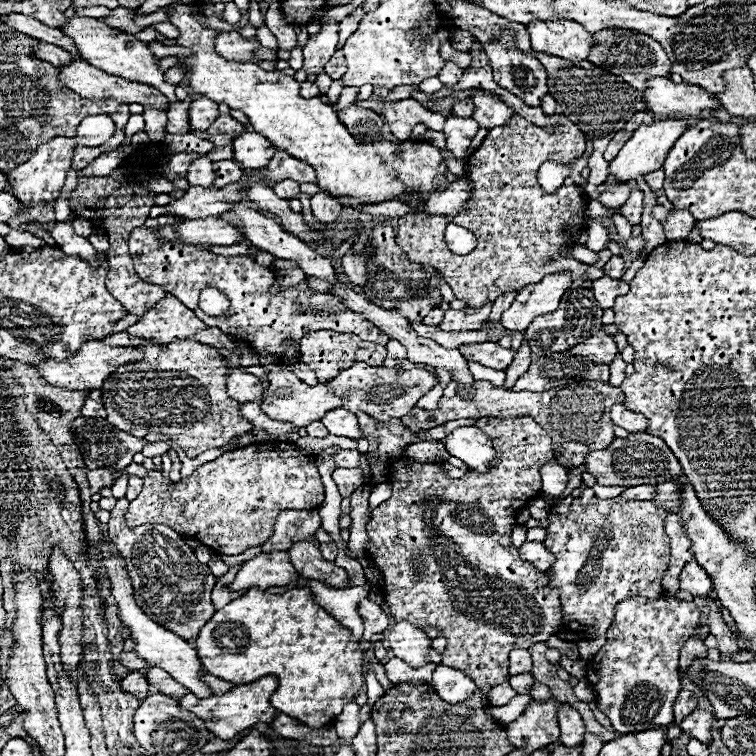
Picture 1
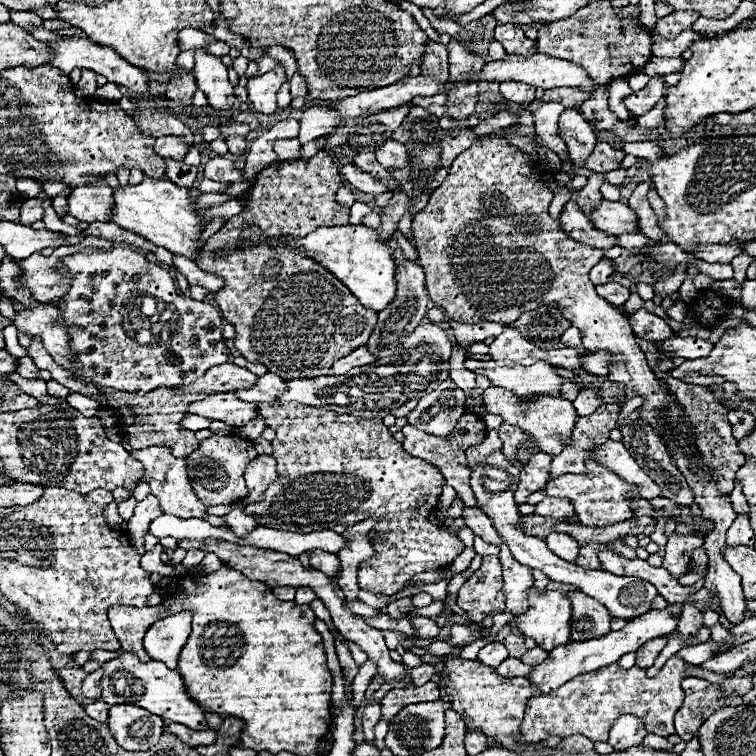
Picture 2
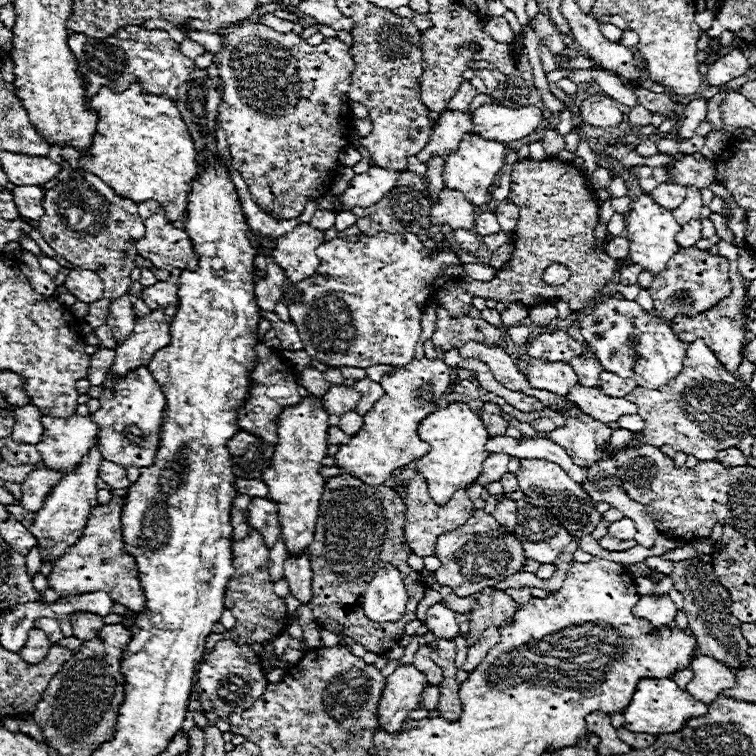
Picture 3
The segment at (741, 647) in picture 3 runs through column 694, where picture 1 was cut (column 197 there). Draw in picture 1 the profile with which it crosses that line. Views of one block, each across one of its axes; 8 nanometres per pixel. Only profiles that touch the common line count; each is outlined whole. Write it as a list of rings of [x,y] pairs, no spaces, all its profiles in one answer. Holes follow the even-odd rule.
[[[126,498],[116,501],[107,524],[107,534],[126,562],[136,604],[156,624],[164,626],[166,630],[172,630],[186,642],[192,642],[198,638],[202,626],[206,626],[206,622],[216,612],[216,606],[212,604],[212,598],[210,598],[214,588],[214,576],[208,566],[196,560],[194,552],[184,544],[182,536],[178,536],[172,528],[166,528],[166,526],[128,528],[125,515],[128,512],[129,503]]]

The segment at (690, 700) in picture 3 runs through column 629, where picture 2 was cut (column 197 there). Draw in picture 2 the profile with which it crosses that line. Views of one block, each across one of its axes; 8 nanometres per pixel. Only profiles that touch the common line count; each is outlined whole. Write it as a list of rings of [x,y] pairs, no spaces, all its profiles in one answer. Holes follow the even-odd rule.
[[[122,652],[118,658],[114,660],[108,660],[100,666],[104,670],[104,678],[108,678],[108,684],[110,686],[118,686],[118,688],[128,688],[128,690],[134,690],[134,684],[140,684],[142,686],[142,694],[132,694],[132,704],[144,708],[144,710],[152,710],[152,714],[160,714],[160,718],[164,720],[172,720],[172,722],[180,722],[192,730],[206,730],[206,722],[204,722],[204,710],[200,706],[196,706],[196,702],[190,702],[186,690],[184,690],[184,684],[182,684],[182,678],[180,674],[176,674],[176,670],[172,670],[172,694],[168,696],[166,692],[166,682],[162,678],[162,672],[160,672],[160,666],[156,670],[156,664],[154,662],[140,662],[136,658],[136,654],[130,654],[130,652]]]

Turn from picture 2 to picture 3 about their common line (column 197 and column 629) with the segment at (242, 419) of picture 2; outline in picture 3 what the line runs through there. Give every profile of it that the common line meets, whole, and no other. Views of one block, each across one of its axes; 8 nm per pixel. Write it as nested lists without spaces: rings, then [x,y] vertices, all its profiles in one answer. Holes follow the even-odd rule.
[[[582,384],[570,388],[568,400],[598,422],[616,422],[620,416],[636,414],[636,404],[628,402],[626,398],[610,398],[600,390],[586,388]]]

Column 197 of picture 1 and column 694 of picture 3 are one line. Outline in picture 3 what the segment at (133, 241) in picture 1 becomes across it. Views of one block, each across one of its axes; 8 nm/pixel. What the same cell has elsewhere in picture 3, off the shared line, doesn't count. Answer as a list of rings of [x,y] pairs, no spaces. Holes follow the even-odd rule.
[[[692,246],[690,250],[678,250],[674,258],[670,258],[666,270],[662,274],[656,274],[648,292],[654,298],[654,308],[658,310],[658,316],[666,318],[668,322],[678,314],[686,312],[690,316],[704,312],[712,308],[722,298],[730,296],[730,280],[728,280],[728,260],[724,256],[712,256],[708,250],[700,250]],[[684,296],[686,302],[680,302],[678,298]]]

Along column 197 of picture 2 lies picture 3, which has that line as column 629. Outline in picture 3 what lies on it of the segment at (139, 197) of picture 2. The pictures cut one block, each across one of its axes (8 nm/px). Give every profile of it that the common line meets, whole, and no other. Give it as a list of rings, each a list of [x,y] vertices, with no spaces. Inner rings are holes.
[[[640,194],[634,204],[632,212],[626,214],[626,238],[630,240],[630,260],[652,274],[658,274],[666,268],[666,262],[680,250],[674,236],[680,230],[680,224],[674,220],[672,212],[658,206],[648,194]]]

